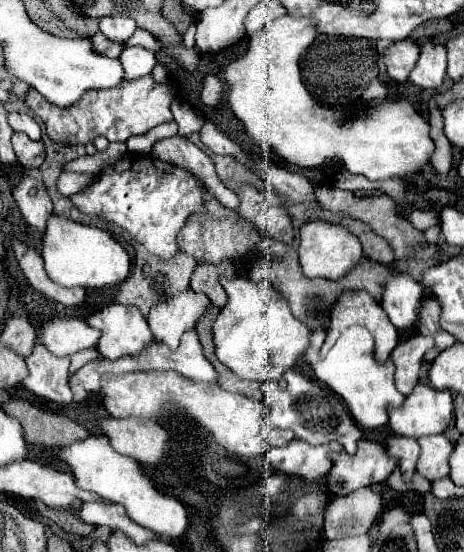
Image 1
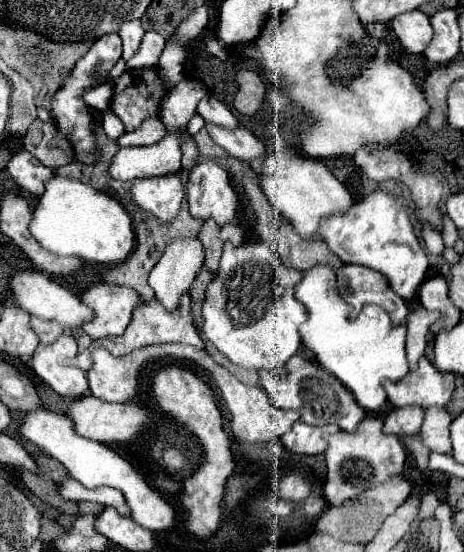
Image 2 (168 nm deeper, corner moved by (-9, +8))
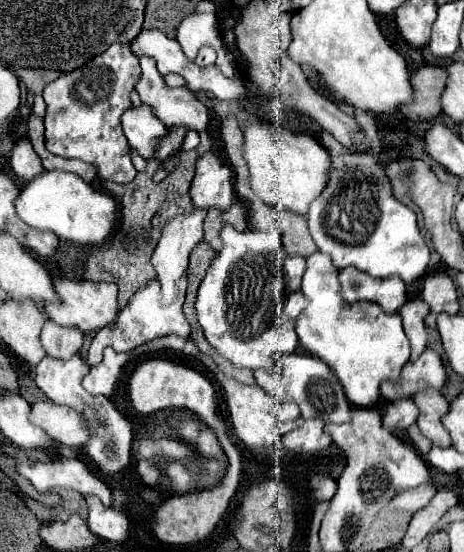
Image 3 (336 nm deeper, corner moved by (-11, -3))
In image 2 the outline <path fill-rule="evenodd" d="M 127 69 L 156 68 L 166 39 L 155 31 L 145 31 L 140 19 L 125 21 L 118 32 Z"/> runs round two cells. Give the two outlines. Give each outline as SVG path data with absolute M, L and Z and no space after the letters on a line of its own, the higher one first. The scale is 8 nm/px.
M140 19L125 21L125 23L120 26L118 34L122 41L122 58L125 61L129 61L129 59L138 52L138 48L140 48L145 35L145 29L143 29Z
M145 31L138 52L129 61L126 61L127 69L141 70L145 68L156 68L159 57L165 48L166 41L165 37L155 31Z

